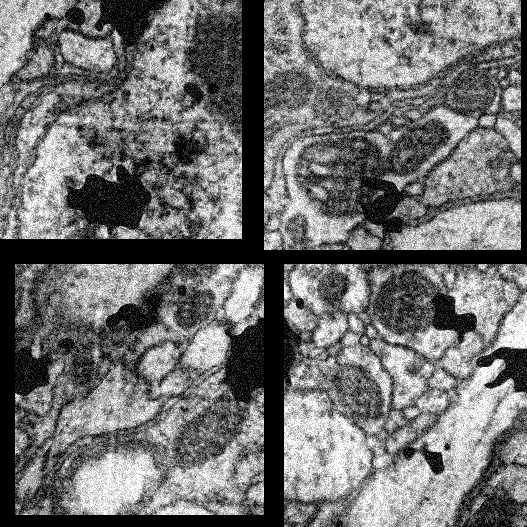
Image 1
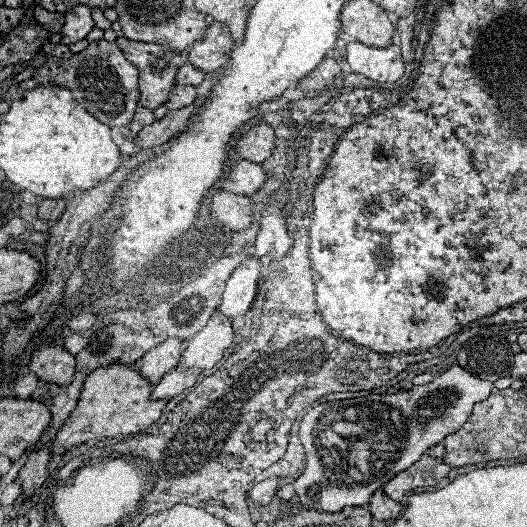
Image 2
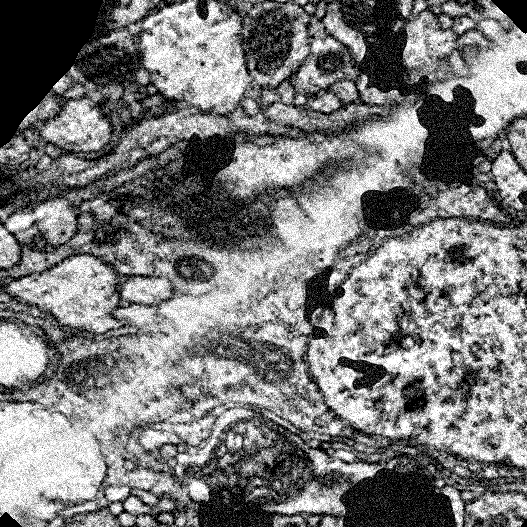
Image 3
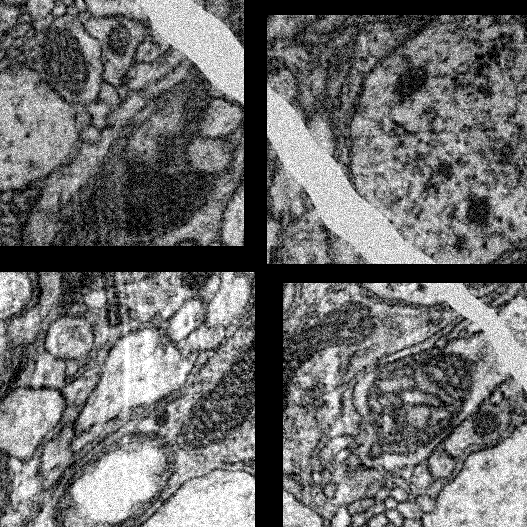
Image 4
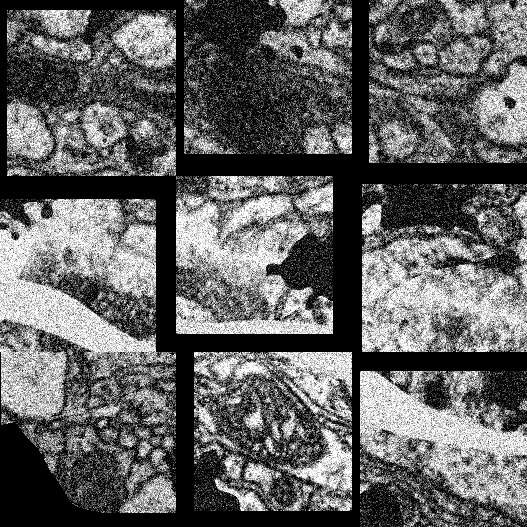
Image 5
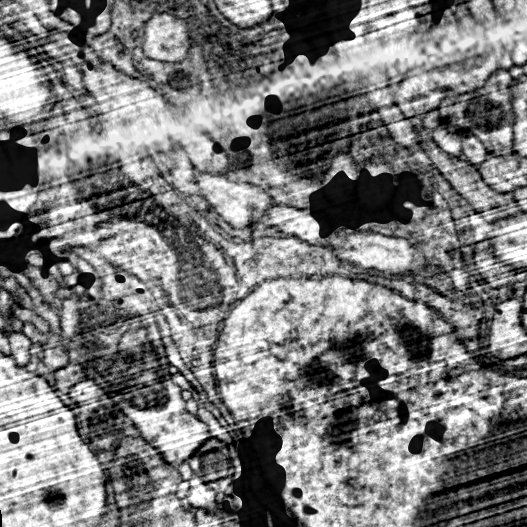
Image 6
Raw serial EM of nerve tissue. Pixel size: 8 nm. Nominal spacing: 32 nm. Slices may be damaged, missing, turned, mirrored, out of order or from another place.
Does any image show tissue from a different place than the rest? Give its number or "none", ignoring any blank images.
none

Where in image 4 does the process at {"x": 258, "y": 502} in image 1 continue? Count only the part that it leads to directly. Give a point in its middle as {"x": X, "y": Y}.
{"x": 327, "y": 456}

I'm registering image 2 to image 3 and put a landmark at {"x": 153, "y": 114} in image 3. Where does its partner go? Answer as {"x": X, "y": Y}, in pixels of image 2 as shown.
{"x": 58, "y": 216}

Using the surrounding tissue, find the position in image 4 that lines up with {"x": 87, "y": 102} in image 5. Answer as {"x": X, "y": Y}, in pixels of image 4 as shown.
{"x": 42, "y": 338}

